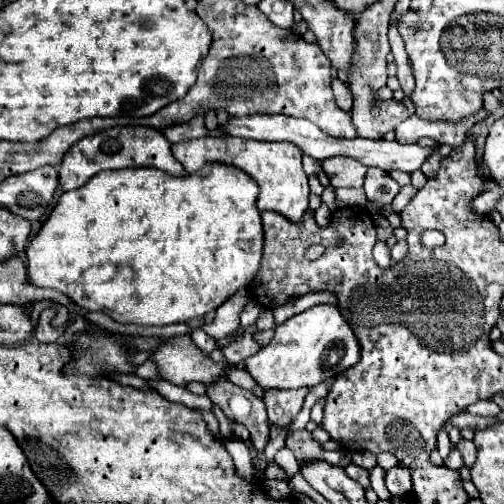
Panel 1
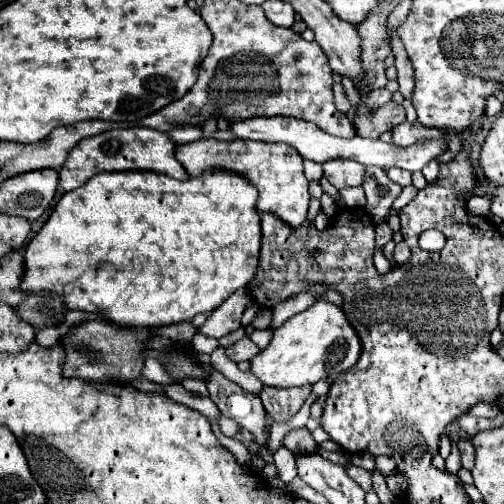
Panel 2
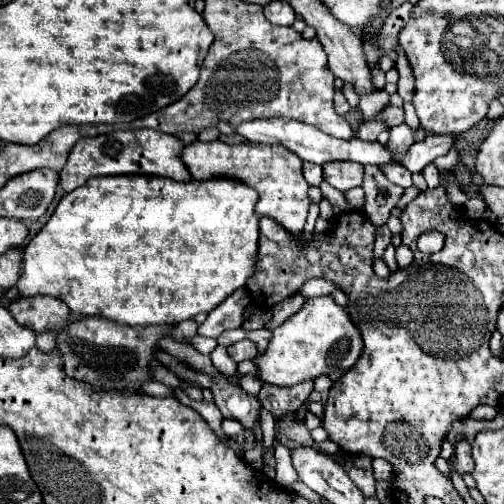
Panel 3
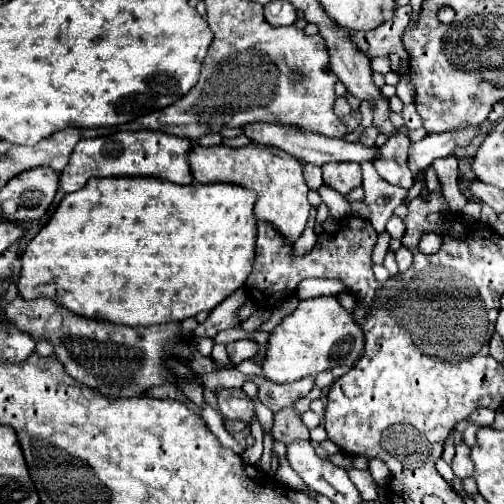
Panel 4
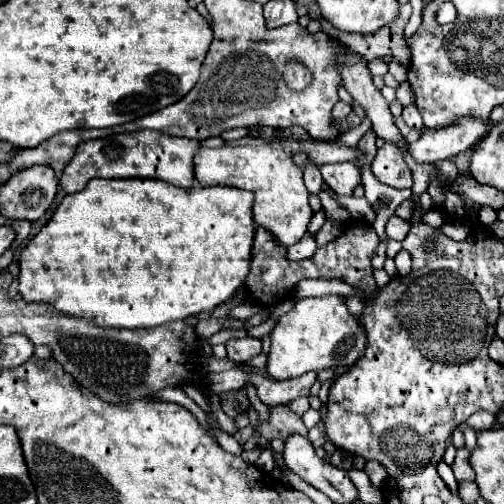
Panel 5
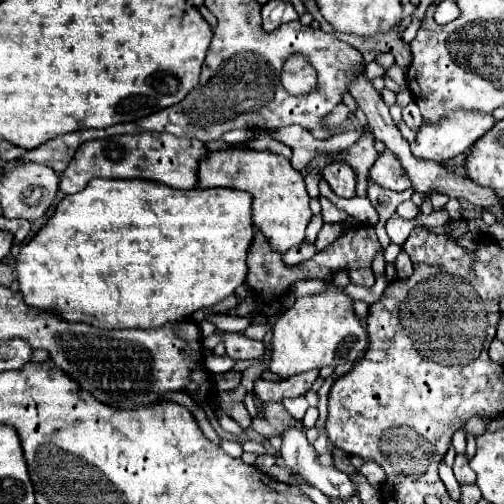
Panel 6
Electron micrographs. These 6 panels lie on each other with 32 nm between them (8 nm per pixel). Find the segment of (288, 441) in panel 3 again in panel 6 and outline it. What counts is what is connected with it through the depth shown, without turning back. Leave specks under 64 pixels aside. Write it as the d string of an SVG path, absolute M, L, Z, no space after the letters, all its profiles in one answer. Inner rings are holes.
M272 402L272 404L266 404L262 410L258 410L256 418L252 420L250 424L260 436L264 438L272 438L272 436L280 436L288 426L296 426L302 430L302 424L296 422L286 410L282 404L278 402Z

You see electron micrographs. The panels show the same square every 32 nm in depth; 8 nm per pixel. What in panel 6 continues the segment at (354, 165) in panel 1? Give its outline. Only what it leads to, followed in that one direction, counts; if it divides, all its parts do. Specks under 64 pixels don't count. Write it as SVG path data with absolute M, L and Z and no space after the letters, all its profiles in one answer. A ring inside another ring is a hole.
M330 164L322 170L324 180L330 184L336 196L354 198L356 196L356 176L348 164Z

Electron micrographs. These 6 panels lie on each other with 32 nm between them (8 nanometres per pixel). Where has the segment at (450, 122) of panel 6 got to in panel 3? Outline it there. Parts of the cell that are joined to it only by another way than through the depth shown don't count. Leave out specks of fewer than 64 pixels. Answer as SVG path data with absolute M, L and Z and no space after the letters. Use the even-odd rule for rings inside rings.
M430 134L422 142L414 142L402 162L410 172L422 172L422 168L434 162L434 158L448 154L460 138L462 134Z

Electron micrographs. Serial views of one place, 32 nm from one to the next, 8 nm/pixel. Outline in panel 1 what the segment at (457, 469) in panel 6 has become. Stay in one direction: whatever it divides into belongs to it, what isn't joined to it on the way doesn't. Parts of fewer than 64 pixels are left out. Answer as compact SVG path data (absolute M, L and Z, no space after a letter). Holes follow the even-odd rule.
M460 440L458 444L456 444L456 448L462 452L462 460L464 460L464 466L472 466L472 462L474 462L474 458L476 458L476 446L474 446L474 442L472 440Z

